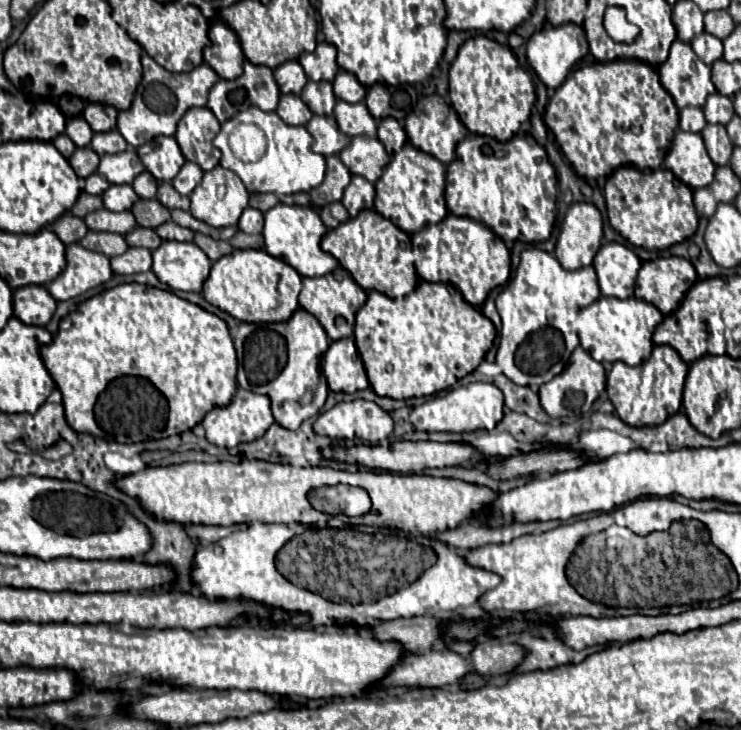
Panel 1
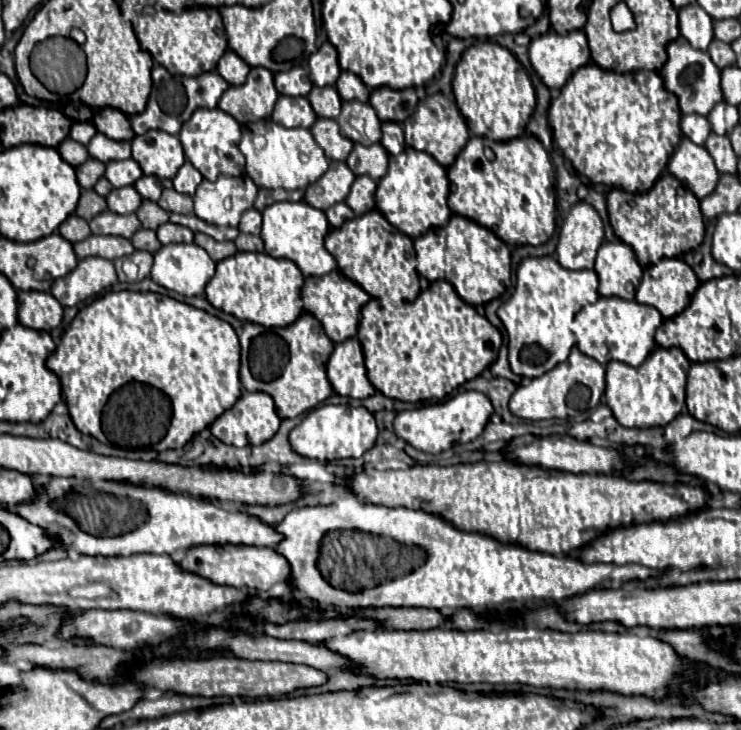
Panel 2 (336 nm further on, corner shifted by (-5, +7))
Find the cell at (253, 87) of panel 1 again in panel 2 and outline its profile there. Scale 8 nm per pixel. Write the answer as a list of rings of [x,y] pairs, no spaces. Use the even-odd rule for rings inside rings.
[[[253,67],[243,85],[233,85],[223,93],[219,109],[235,117],[237,123],[247,125],[269,117],[277,97],[279,93],[273,89],[273,73]]]

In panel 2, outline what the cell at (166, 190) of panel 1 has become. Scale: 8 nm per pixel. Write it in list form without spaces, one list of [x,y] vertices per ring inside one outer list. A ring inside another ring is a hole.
[[[163,189],[161,199],[157,201],[159,207],[163,207],[169,213],[193,213],[193,201],[189,195],[181,195],[175,189]]]

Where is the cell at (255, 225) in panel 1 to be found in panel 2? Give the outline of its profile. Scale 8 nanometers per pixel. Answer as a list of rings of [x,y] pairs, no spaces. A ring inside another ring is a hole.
[[[247,209],[245,213],[241,213],[239,231],[259,235],[261,233],[261,213],[257,209]]]

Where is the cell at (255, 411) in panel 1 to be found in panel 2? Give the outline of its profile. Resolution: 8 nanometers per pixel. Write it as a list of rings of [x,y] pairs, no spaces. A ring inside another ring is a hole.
[[[243,393],[233,409],[251,445],[269,441],[279,429],[281,419],[277,415],[273,399],[267,393]],[[255,395],[261,395],[261,401]]]

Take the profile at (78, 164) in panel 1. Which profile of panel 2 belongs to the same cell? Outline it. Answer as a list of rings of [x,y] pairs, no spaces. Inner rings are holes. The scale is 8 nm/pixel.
[[[87,159],[83,165],[79,165],[77,169],[77,181],[83,189],[93,189],[95,183],[99,181],[99,177],[105,173],[105,163],[97,161],[97,159]]]

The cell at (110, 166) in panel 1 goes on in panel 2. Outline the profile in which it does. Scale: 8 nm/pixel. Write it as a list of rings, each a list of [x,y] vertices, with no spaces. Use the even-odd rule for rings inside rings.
[[[133,159],[111,161],[111,163],[107,163],[107,169],[105,169],[105,177],[111,181],[113,187],[133,185],[141,175],[143,175],[143,171],[137,165],[137,161],[133,161]]]

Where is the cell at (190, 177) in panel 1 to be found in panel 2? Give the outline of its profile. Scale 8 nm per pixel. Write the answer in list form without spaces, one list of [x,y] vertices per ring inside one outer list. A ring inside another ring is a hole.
[[[185,161],[185,163],[181,165],[181,169],[177,171],[177,175],[173,177],[173,187],[175,187],[175,191],[179,191],[179,193],[193,195],[195,189],[197,189],[197,185],[199,185],[201,181],[203,181],[201,173],[199,173],[189,161]]]

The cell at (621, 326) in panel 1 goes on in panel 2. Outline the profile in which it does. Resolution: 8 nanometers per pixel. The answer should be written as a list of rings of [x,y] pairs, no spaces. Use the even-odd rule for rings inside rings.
[[[599,297],[595,303],[585,305],[573,321],[573,333],[577,347],[587,357],[607,365],[609,361],[621,361],[631,367],[639,367],[645,357],[655,349],[655,331],[663,323],[661,313],[651,305],[637,301],[625,301],[621,297]]]

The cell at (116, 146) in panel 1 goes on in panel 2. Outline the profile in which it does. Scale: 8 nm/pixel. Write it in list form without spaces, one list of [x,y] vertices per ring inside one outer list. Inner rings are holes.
[[[97,133],[93,141],[87,145],[89,155],[101,163],[109,161],[119,161],[119,159],[129,159],[131,157],[131,143],[129,141],[113,141],[105,137],[103,133]]]

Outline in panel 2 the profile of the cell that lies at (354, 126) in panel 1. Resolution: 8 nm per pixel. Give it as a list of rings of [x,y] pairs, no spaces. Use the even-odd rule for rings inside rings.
[[[345,101],[337,123],[341,127],[341,135],[351,141],[372,145],[381,140],[381,121],[369,103],[361,105],[359,101]]]

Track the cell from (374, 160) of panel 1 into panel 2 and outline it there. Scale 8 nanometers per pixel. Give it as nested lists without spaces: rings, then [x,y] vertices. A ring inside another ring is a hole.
[[[355,143],[346,164],[356,176],[367,175],[379,181],[387,173],[387,153],[381,149],[381,143],[369,147]]]

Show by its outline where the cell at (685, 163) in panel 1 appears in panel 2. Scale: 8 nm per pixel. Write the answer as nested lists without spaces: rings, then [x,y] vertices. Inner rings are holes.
[[[687,137],[681,139],[681,145],[669,159],[667,169],[699,199],[713,193],[719,181],[719,173],[707,149],[701,145],[695,145]]]

